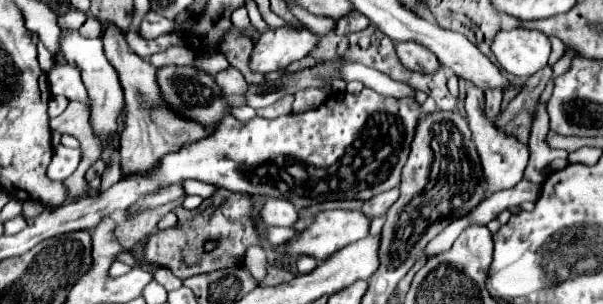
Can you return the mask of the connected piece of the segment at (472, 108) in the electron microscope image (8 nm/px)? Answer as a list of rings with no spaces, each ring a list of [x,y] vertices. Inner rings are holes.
[[[473,83],[467,85],[467,99],[465,99],[465,111],[467,111],[467,119],[469,119],[469,127],[473,131],[473,143],[479,151],[481,157],[481,167],[483,167],[483,175],[485,175],[485,193],[497,193],[503,189],[511,189],[515,187],[521,179],[523,179],[523,171],[529,159],[529,151],[527,145],[519,143],[513,135],[505,133],[503,129],[499,129],[495,125],[495,121],[485,119],[485,97],[483,91],[479,87],[475,87]]]

